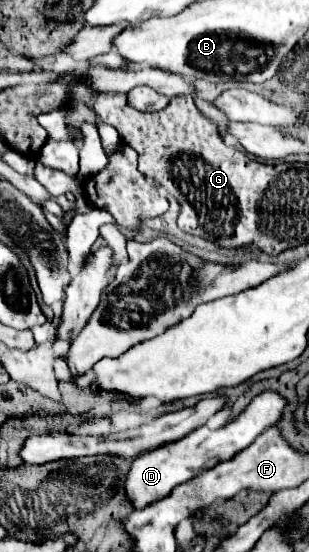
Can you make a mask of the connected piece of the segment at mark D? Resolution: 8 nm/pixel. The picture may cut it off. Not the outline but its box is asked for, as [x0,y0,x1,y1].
[125,391,287,509]

